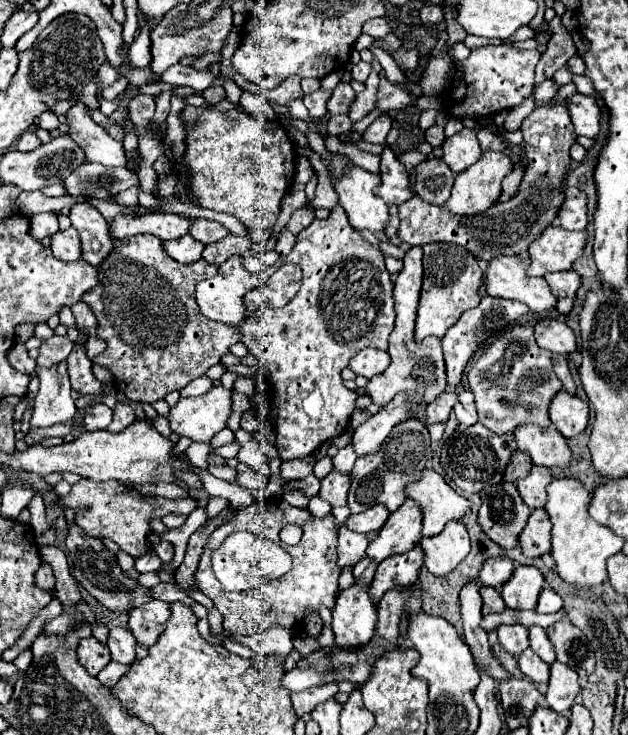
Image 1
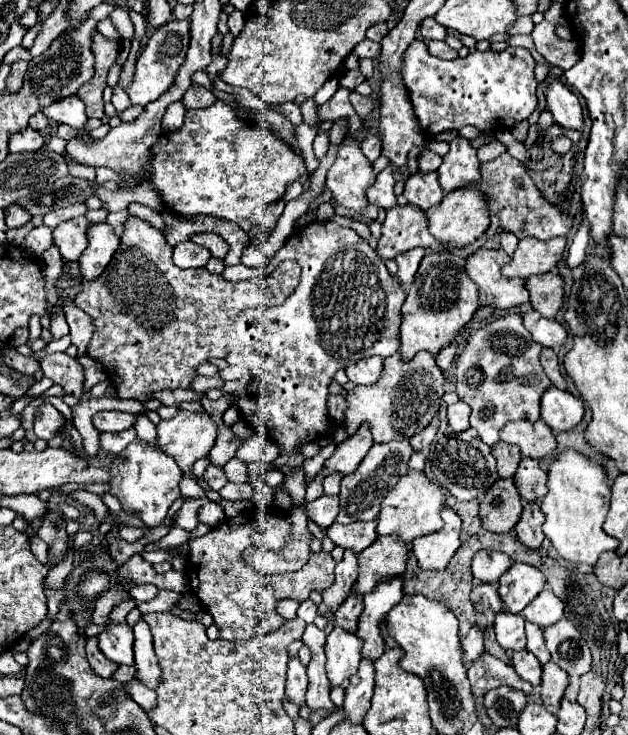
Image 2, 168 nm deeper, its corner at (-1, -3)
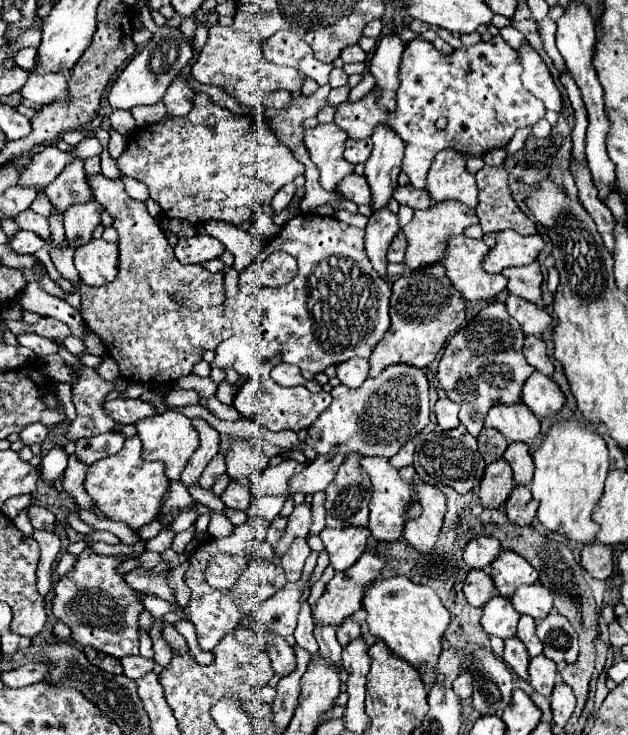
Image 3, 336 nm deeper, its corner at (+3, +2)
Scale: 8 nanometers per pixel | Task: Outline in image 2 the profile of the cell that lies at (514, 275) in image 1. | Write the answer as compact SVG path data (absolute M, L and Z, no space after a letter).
M477 249L465 265L467 275L479 285L479 303L497 305L501 309L513 309L529 303L529 289L523 279L505 277L501 267L507 265L511 257L503 249Z

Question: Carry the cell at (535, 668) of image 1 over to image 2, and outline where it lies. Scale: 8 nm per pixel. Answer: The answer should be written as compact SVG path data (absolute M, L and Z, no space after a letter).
M527 649L517 651L517 653L513 653L511 661L513 661L513 669L525 681L529 681L531 685L541 685L541 673L543 673L543 669L541 669L541 663L537 661L537 657L531 651L527 651Z

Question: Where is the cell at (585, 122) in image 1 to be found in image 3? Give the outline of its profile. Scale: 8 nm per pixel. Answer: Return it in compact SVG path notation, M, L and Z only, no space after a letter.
M521 44L521 48L517 50L517 60L523 66L523 72L521 72L523 86L531 94L535 94L539 100L543 100L547 110L561 112L561 108L563 108L561 94L559 94L559 90L557 90L557 86L551 78L551 72L549 72L547 64L533 50L533 46Z

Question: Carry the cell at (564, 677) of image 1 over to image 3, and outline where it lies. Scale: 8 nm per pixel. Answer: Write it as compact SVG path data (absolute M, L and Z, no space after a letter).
M545 654L531 658L529 662L529 684L535 688L535 692L549 696L555 686L557 668L555 662L549 660Z

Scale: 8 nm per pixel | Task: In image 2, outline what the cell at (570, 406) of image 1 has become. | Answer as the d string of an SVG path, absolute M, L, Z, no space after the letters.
M557 387L547 389L545 397L541 397L541 419L553 431L569 431L577 423L581 423L585 415L585 405L579 397L569 391L561 391Z

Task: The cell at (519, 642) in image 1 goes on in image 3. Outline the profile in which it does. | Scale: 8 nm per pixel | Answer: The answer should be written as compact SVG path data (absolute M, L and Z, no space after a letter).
M497 594L483 606L481 626L491 636L499 636L503 640L513 638L517 632L517 622L519 622L519 612L513 608L509 598Z

